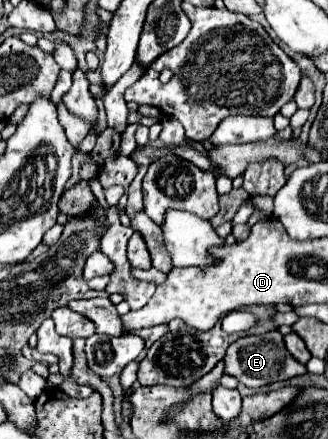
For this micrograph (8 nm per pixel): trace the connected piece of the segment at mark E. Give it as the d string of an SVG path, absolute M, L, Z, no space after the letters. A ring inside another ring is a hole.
M270 331L270 333L264 333L264 335L248 335L248 337L240 337L238 341L234 341L226 351L224 367L226 367L224 369L226 375L236 377L240 383L244 383L246 387L252 387L252 389L308 373L306 365L298 363L288 353L288 349L284 347L284 339L278 331Z

